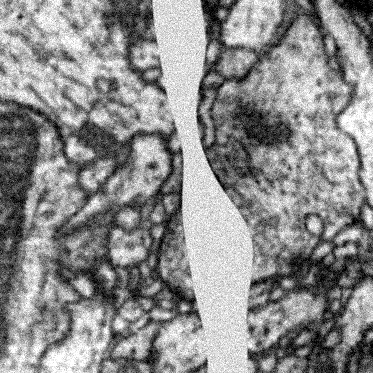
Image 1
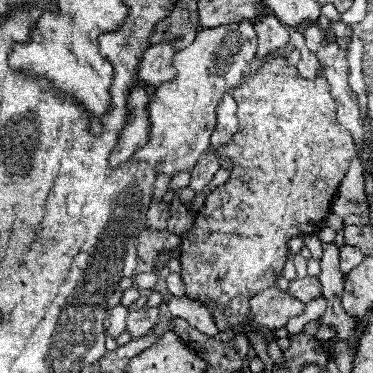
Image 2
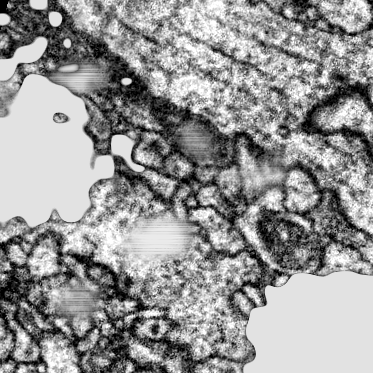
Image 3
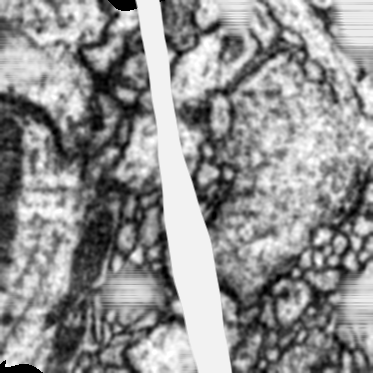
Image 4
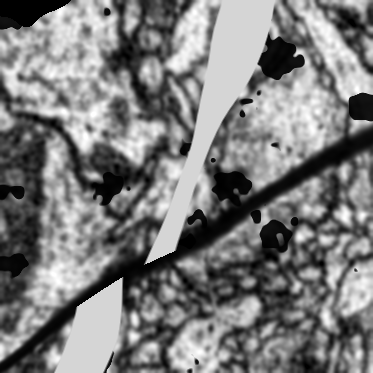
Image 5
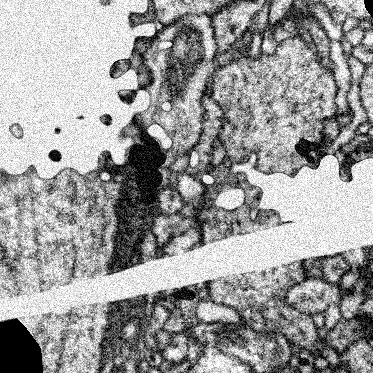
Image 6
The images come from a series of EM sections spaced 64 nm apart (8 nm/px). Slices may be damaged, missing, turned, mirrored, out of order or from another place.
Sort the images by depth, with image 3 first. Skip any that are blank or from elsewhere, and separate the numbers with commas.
3, 6, 2, 4, 5, 1

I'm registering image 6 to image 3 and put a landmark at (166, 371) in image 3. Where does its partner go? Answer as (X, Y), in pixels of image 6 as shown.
(354, 93)

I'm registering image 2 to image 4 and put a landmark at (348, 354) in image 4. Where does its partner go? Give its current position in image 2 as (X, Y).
(330, 364)

